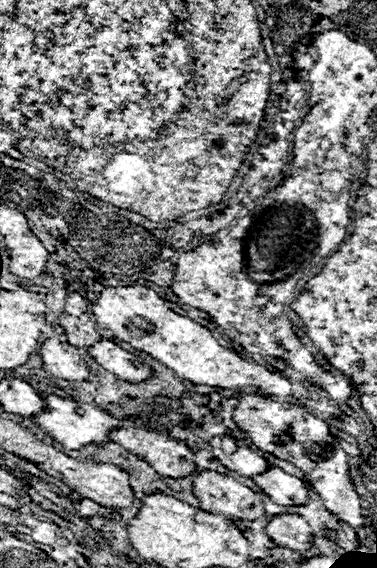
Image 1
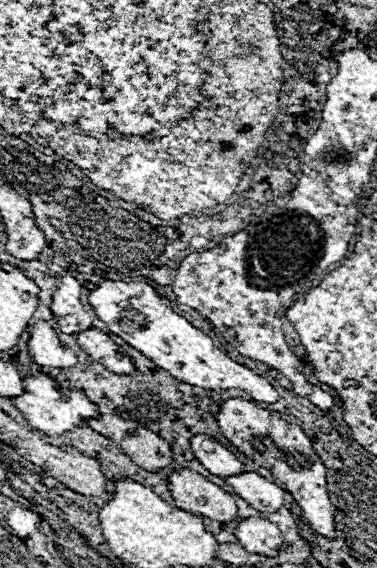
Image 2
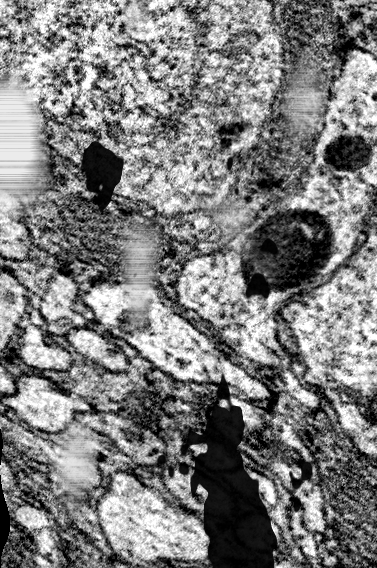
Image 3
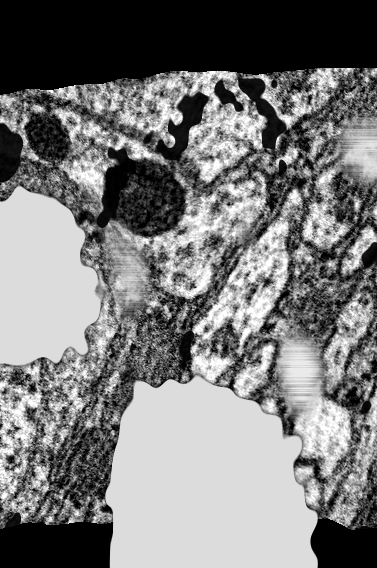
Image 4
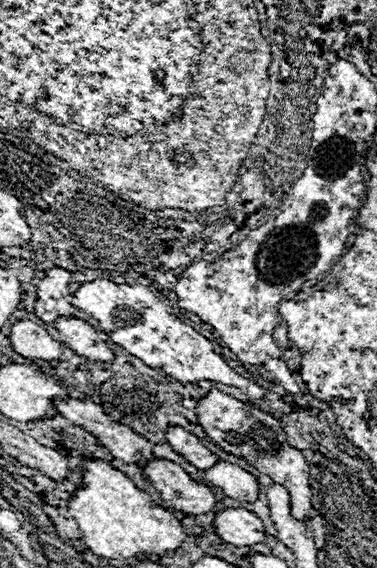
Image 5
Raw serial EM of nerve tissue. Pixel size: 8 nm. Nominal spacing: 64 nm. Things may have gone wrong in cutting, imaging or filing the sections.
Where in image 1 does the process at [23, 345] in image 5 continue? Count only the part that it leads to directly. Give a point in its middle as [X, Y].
[59, 362]

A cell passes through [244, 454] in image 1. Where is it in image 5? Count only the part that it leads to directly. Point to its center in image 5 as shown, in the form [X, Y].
[190, 446]

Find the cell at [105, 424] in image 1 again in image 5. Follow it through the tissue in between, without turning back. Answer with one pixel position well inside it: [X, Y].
[23, 393]

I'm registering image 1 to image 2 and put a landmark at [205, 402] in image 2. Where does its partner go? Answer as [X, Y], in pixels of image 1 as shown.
[216, 400]

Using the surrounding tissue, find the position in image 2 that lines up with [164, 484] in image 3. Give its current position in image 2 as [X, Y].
[164, 485]

